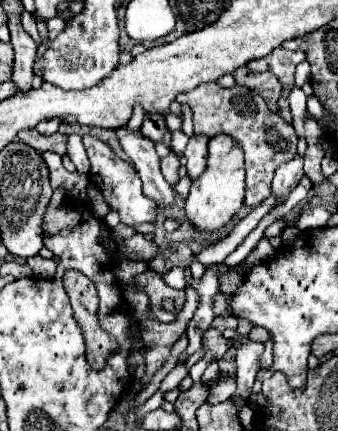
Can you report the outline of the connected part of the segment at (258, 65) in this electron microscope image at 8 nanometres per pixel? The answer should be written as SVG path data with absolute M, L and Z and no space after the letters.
M282 46L274 48L268 56L260 60L252 60L248 68L252 72L272 72L284 86L284 90L292 90L294 86L294 70L300 62L306 60L306 54L302 50L284 50Z

